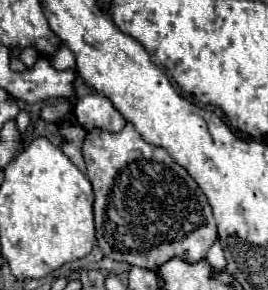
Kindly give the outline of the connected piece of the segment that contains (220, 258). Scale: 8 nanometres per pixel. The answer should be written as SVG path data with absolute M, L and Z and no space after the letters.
M215 242L213 246L211 246L211 250L207 252L207 264L213 268L213 272L215 274L219 274L219 272L223 272L225 270L225 256L223 256L223 250L221 250L221 244L219 242Z

